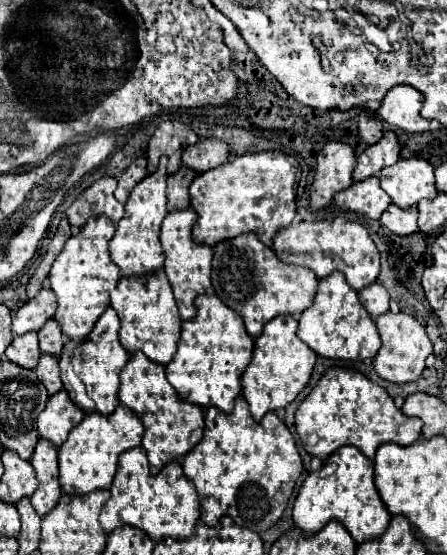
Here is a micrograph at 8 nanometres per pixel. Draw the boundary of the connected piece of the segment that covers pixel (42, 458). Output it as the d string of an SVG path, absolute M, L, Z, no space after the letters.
M39 440L31 456L31 464L39 480L39 486L31 496L31 504L39 516L45 516L55 506L63 492L57 470L57 448L47 440Z

